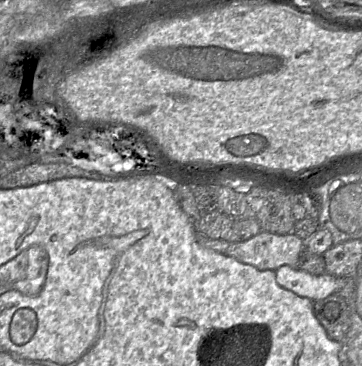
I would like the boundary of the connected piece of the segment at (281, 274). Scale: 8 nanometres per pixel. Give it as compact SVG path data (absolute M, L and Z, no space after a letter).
M283 265L275 270L275 274L281 287L311 301L324 299L335 293L336 278L327 272L314 275Z

